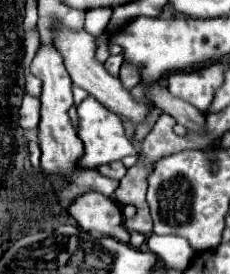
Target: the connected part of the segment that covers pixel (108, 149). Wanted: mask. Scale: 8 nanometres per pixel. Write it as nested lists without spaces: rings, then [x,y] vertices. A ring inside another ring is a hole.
[[[86,97],[78,105],[78,137],[84,143],[84,153],[76,161],[76,165],[82,167],[82,169],[96,169],[100,165],[120,161],[120,159],[128,157],[128,155],[136,155],[134,145],[128,141],[128,137],[124,133],[124,127],[120,125],[120,117],[114,115],[112,111],[108,111],[94,97]]]

